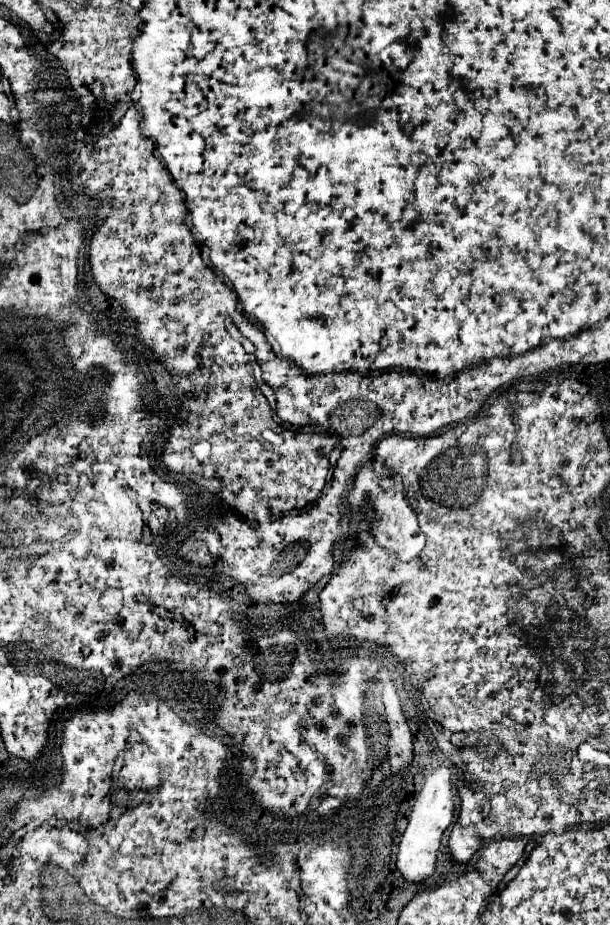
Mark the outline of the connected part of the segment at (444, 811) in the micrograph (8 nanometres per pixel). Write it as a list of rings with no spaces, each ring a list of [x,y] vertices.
[[[440,764],[426,776],[422,788],[418,790],[416,802],[408,820],[408,828],[400,842],[396,866],[404,874],[404,878],[418,882],[434,872],[436,852],[438,852],[442,834],[452,824],[452,820],[454,820],[454,794],[452,794],[452,784],[450,784],[450,770],[446,764]]]

